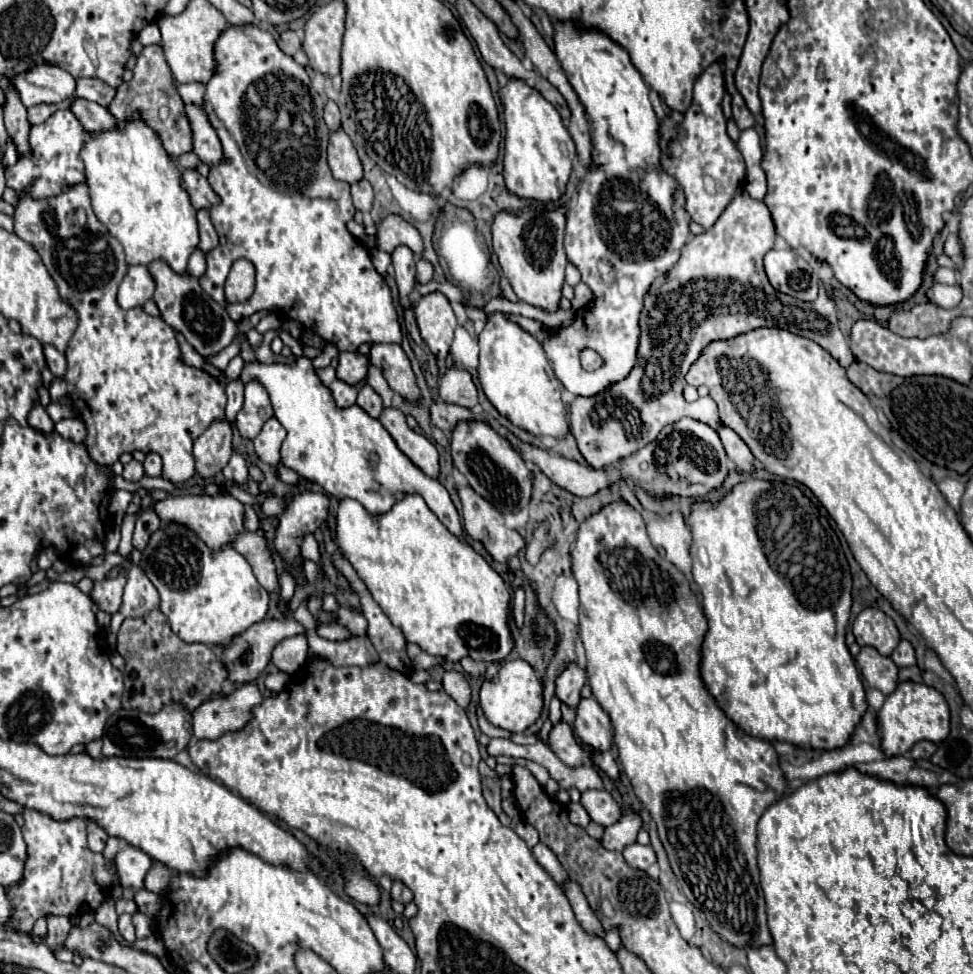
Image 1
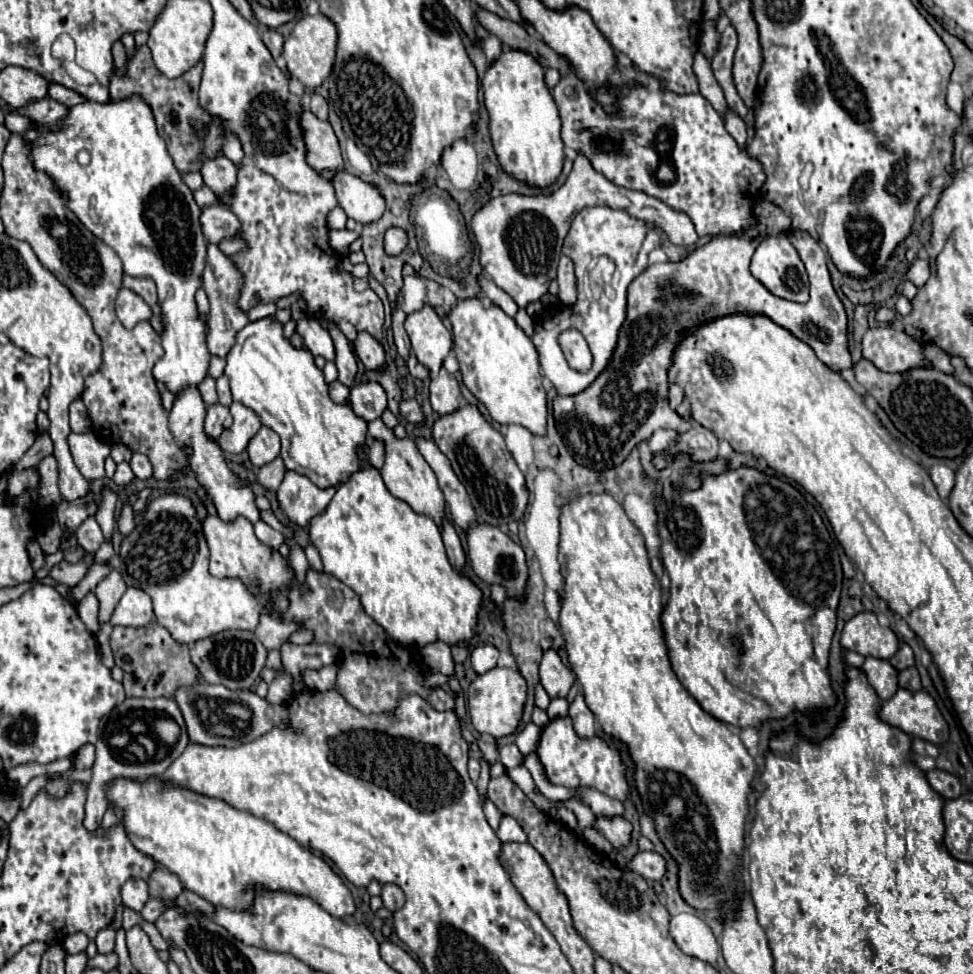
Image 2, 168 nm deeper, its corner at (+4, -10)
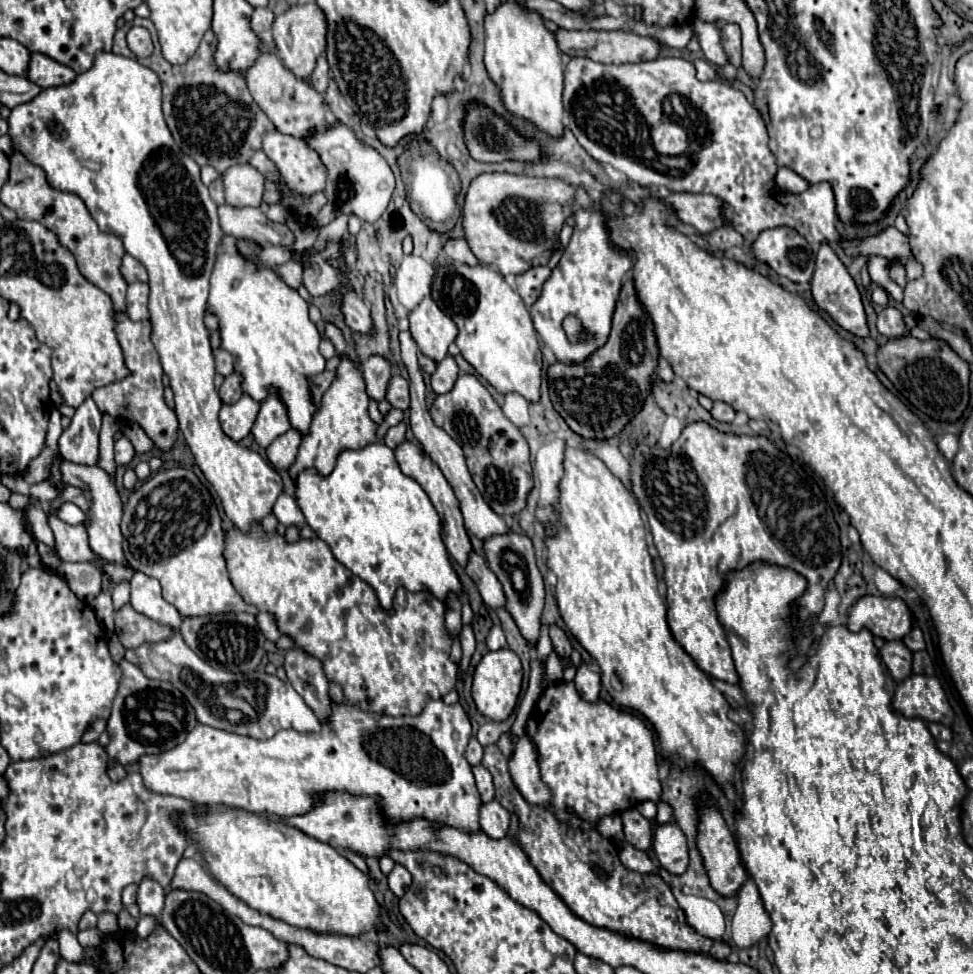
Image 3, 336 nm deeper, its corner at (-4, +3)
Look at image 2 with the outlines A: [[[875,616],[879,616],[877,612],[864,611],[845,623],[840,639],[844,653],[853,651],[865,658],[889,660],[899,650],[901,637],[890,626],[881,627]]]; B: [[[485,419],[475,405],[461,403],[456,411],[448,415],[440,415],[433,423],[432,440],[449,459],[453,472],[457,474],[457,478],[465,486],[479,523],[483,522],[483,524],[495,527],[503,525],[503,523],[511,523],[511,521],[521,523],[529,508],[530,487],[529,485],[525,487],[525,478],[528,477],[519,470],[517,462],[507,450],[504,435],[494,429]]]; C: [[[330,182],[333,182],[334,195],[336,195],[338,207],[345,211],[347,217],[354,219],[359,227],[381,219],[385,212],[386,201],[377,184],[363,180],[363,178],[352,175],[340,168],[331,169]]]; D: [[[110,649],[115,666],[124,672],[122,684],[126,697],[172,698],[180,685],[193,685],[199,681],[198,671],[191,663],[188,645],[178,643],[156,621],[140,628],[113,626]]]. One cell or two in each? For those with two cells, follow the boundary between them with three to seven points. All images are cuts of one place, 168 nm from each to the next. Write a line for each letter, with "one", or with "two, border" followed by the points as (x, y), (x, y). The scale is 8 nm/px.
A: one
B: one
C: one
D: one

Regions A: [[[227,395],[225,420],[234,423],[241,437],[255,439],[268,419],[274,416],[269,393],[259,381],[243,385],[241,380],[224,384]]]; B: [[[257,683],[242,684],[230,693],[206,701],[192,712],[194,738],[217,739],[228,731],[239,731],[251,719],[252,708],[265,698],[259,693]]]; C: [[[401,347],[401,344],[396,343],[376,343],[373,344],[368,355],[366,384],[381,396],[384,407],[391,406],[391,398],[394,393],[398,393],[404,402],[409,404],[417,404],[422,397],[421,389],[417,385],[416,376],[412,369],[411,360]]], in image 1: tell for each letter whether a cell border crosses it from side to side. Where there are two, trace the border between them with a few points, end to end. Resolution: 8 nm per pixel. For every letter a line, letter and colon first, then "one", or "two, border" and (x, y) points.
A: two, border (244, 385), (243, 404), (236, 414), (235, 423)
B: one
C: two, border (368, 362), (372, 362), (382, 372), (388, 386), (394, 392)

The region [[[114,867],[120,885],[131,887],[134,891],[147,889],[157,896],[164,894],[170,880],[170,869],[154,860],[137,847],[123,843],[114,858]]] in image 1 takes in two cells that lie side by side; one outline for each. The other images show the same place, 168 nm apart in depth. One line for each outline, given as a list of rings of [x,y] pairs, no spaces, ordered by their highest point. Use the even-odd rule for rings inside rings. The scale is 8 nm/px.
[[[123,843],[121,850],[114,858],[114,867],[120,885],[131,887],[134,891],[143,888],[146,873],[149,872],[154,860],[137,847]]]
[[[153,862],[151,869],[146,873],[143,888],[156,893],[157,896],[164,894],[164,890],[168,888],[170,872],[162,863]]]

